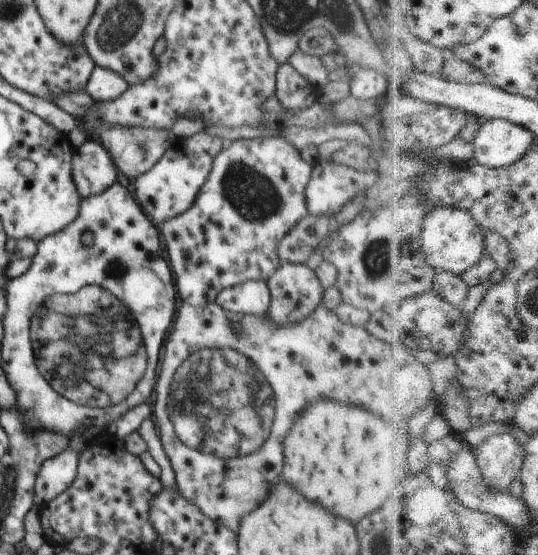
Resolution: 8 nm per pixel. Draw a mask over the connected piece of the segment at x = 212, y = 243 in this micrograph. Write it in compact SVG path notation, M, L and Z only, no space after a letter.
M273 135L266 137L256 137L251 139L237 139L236 141L227 143L221 149L221 152L214 158L212 169L208 174L205 184L196 196L196 201L193 206L186 210L183 214L177 215L168 221L165 221L163 226L163 246L167 248L167 256L171 262L171 270L173 270L173 280L176 289L176 294L181 296L183 303L191 306L205 306L215 302L217 295L229 287L252 280L264 280L268 278L281 266L282 262L278 255L279 241L308 213L307 205L305 204L305 188L307 182L311 178L312 166L305 162L300 151L289 143L284 137Z

